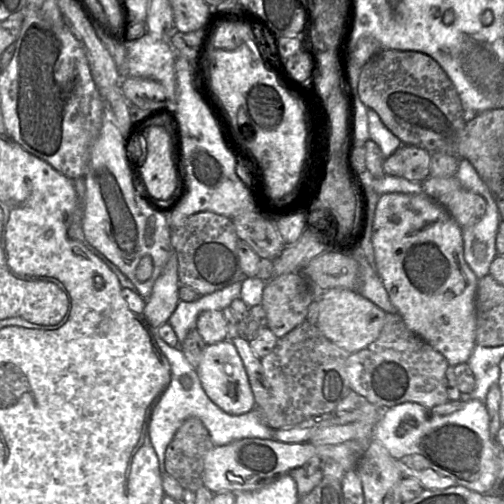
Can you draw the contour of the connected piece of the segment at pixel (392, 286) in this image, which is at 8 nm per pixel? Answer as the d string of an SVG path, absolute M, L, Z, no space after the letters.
M388 193L378 198L372 226L376 272L406 327L441 353L450 367L468 362L476 344L478 278L464 259L462 228L425 194Z

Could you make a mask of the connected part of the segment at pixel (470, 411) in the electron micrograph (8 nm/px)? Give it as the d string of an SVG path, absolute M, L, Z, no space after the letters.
M475 399L468 401L448 401L447 403L440 404L431 408L427 408L421 404L414 402L404 402L401 404L397 404L383 411L382 418L378 421L374 428L373 440L377 440L387 449L390 456L393 458L397 467L401 471L403 477L410 477L416 479L425 489L440 490L455 486L462 486L476 493L488 494L492 492L493 488L497 483L499 447L496 444L496 441L490 436L489 414L485 403L482 401Z

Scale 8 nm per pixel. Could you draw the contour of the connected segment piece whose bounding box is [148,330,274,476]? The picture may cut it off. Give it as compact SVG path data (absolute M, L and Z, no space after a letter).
M156 330L155 339L171 366L170 381L152 410L148 427L149 438L158 457L161 476L165 466L166 449L182 422L190 417L202 421L215 446L226 445L244 438L273 439L274 429L261 420L261 414L256 407L241 415L232 415L223 411L207 396L195 367L188 362L180 347L169 346L158 336Z

